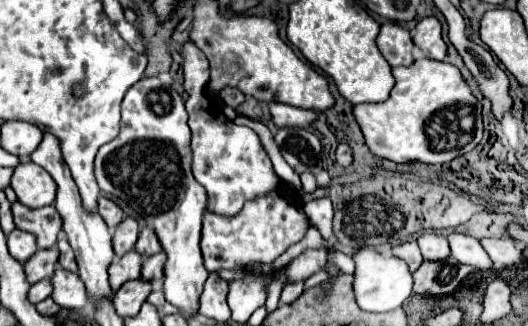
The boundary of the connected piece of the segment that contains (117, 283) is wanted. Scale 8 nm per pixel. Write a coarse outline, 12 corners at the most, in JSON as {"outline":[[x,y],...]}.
{"outline":[[138,252],[124,254],[108,268],[110,288],[140,278],[142,258]]}

